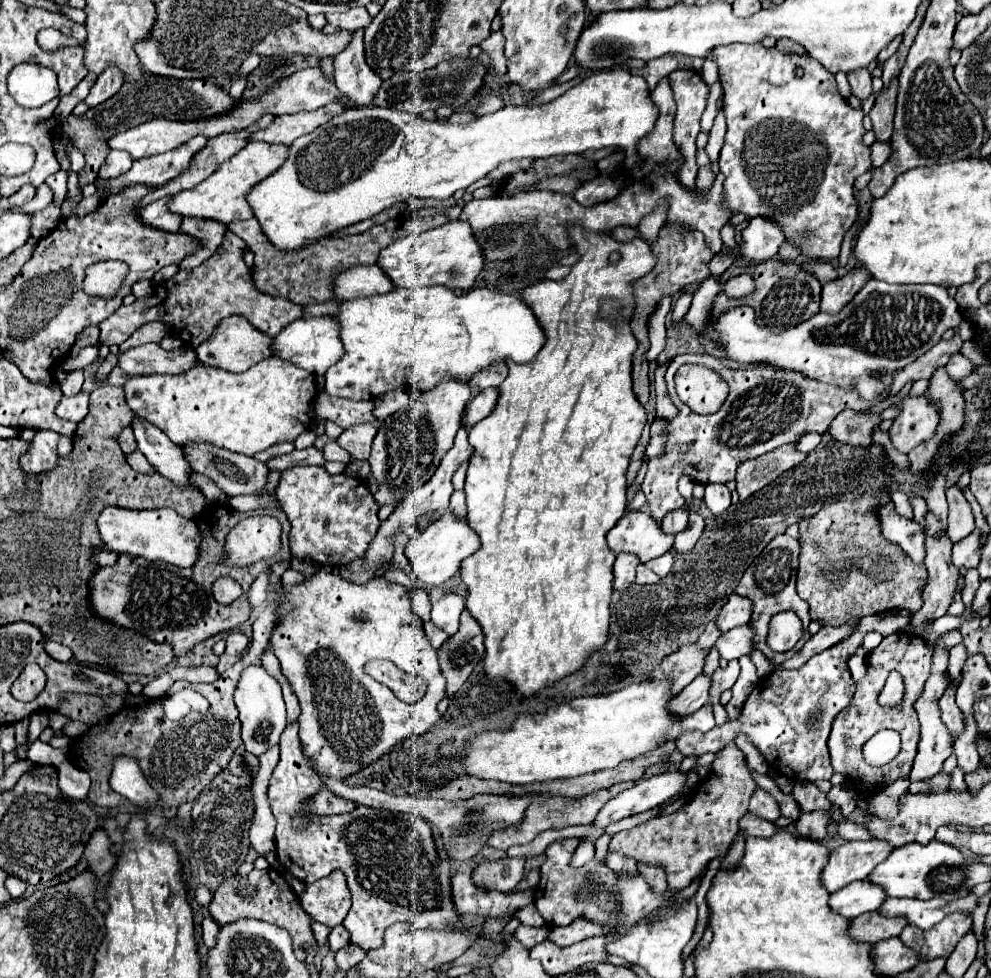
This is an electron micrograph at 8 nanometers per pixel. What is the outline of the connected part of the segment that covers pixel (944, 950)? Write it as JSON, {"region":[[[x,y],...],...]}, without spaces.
{"region":[[[948,914],[940,924],[936,924],[936,928],[930,928],[928,932],[908,924],[902,930],[900,940],[914,948],[922,961],[929,961],[938,956],[950,956],[960,938],[970,930],[972,918],[964,914]]]}

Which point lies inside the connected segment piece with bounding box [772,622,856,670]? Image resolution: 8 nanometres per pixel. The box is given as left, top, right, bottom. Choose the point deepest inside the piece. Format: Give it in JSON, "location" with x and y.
{"location":[828,636]}

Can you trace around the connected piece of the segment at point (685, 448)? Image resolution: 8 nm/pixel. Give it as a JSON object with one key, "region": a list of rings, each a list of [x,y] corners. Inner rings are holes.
{"region":[[[678,354],[672,358],[666,370],[666,384],[668,394],[680,414],[678,418],[670,420],[666,454],[648,462],[648,472],[640,486],[648,498],[652,516],[658,522],[666,512],[680,508],[680,492],[676,488],[676,482],[682,474],[688,474],[694,482],[702,484],[730,482],[734,480],[738,464],[758,458],[782,444],[796,444],[808,432],[824,434],[830,422],[842,410],[866,410],[872,406],[860,400],[856,392],[846,392],[844,388],[810,380],[800,372],[772,370],[768,366],[730,368],[724,360],[698,354]],[[680,364],[708,364],[708,368],[724,376],[724,382],[730,386],[730,394],[716,414],[702,416],[692,412],[686,404],[680,404],[680,398],[674,390],[674,374]]]}

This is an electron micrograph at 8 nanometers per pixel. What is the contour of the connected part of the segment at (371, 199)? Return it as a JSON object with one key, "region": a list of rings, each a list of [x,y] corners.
{"region":[[[612,68],[608,72],[594,72],[578,86],[570,88],[556,100],[526,108],[504,106],[494,114],[486,114],[476,122],[458,126],[448,122],[428,122],[422,116],[396,112],[380,106],[346,108],[344,114],[332,118],[314,132],[296,138],[290,156],[282,168],[252,188],[248,202],[262,232],[278,250],[294,250],[308,240],[320,240],[334,230],[346,228],[360,220],[372,218],[378,212],[406,202],[412,196],[446,200],[456,190],[468,188],[472,182],[490,174],[500,162],[520,158],[548,158],[558,154],[580,154],[584,150],[618,148],[630,152],[646,138],[658,120],[658,108],[650,98],[650,90],[642,76],[630,74],[626,68]]]}

